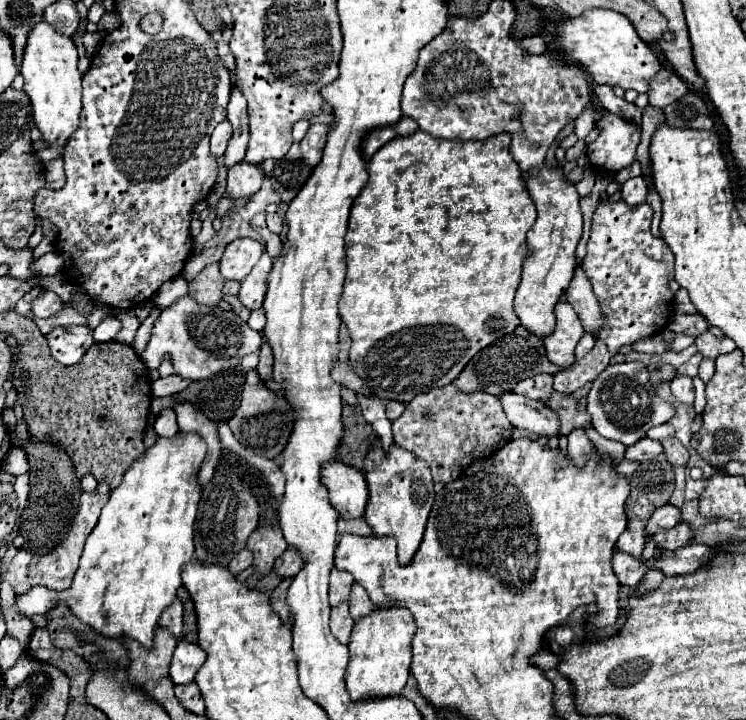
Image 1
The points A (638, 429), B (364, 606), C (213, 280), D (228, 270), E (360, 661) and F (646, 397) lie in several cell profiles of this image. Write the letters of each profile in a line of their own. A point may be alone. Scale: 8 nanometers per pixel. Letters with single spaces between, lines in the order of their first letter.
A F
B
C
D
E

